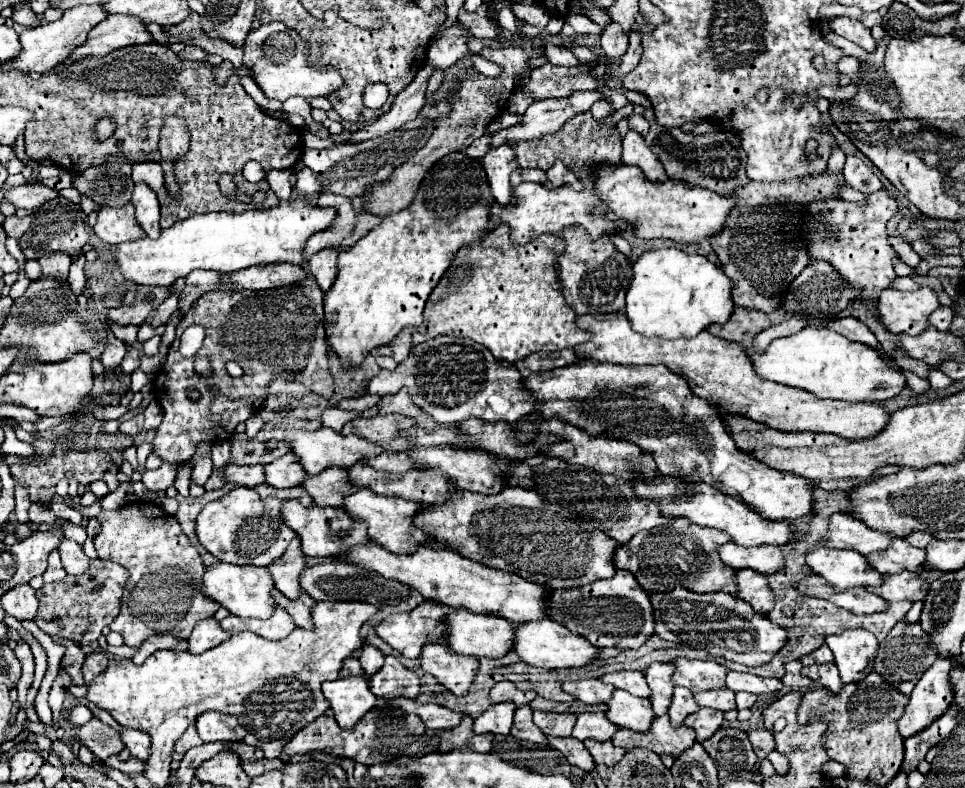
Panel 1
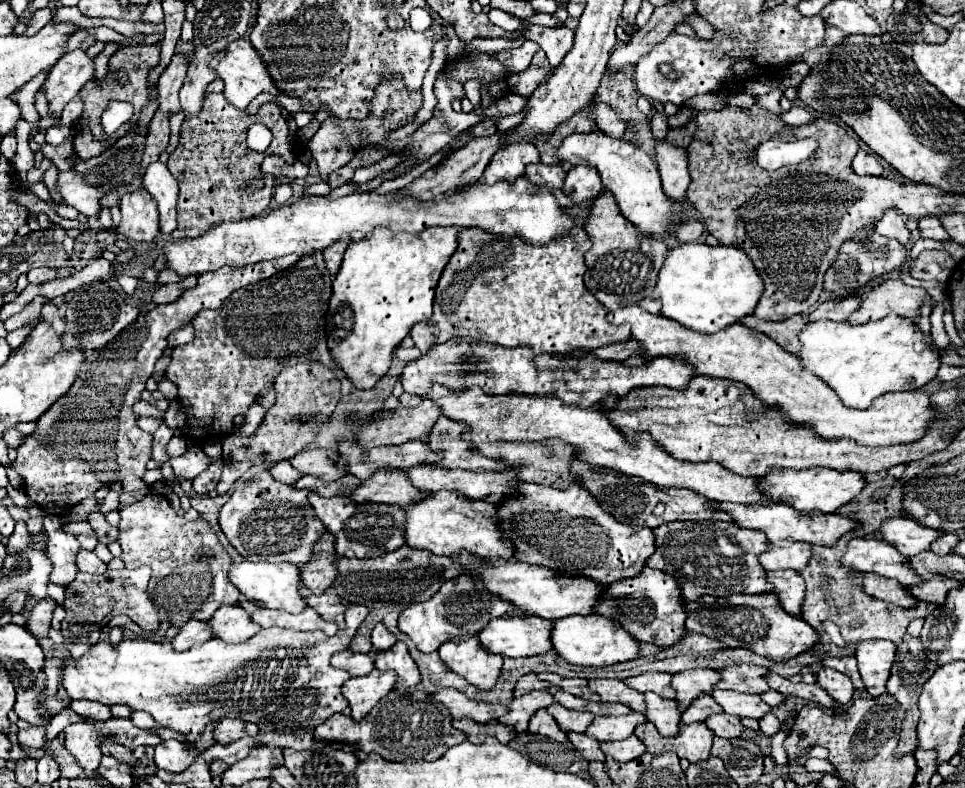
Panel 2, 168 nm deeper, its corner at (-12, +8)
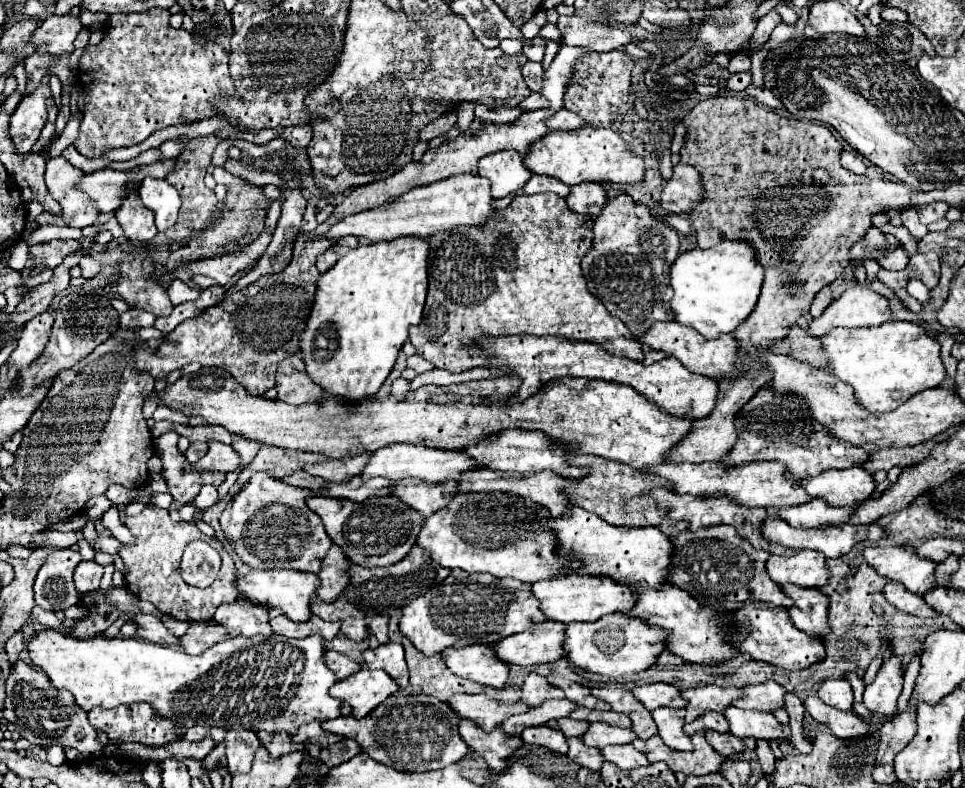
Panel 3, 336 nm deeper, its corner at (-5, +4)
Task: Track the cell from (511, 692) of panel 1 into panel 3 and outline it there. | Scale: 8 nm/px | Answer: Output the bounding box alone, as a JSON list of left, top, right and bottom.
[521,674,565,706]

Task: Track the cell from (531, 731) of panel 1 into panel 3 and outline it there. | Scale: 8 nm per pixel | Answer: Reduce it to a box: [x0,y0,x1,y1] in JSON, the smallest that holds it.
[521,726,567,754]

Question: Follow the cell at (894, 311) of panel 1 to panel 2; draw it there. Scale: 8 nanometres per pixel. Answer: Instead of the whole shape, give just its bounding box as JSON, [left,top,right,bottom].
[848,278,932,324]

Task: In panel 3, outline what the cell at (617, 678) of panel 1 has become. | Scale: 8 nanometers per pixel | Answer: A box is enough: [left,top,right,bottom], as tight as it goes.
[631,682,683,708]

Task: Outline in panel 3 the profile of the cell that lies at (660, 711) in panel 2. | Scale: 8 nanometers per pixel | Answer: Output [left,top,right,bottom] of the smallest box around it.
[653,708,691,750]

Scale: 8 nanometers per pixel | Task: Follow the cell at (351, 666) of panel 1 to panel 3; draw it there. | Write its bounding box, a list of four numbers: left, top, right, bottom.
[325,652,361,680]

